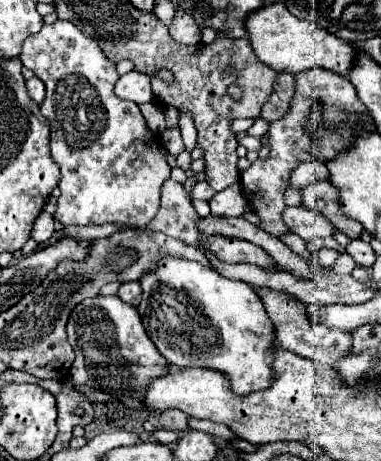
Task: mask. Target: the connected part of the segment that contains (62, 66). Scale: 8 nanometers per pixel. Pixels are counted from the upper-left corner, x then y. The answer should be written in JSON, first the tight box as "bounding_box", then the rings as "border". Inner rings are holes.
{"bounding_box":[21,20,171,228],"border":[[[57,20],[55,24],[45,24],[41,32],[29,36],[23,44],[21,62],[33,74],[43,80],[47,96],[41,102],[41,114],[49,120],[51,126],[51,154],[53,160],[61,166],[59,182],[59,202],[55,220],[65,226],[91,226],[91,224],[127,224],[133,228],[143,228],[149,224],[159,206],[161,184],[169,179],[171,168],[167,163],[167,152],[163,150],[157,136],[147,128],[145,118],[135,102],[127,102],[115,96],[113,86],[119,80],[115,62],[111,62],[99,44],[87,38],[73,22]]]}

